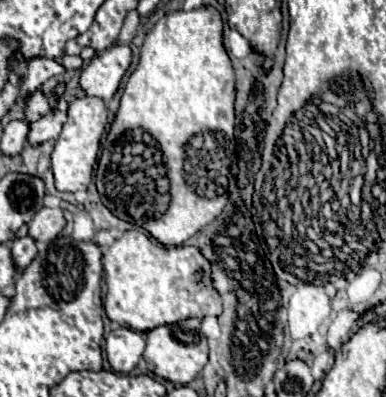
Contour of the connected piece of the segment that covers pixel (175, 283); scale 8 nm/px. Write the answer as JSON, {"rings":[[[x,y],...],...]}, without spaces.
{"rings":[[[128,230],[102,258],[106,270],[104,310],[112,322],[138,332],[186,318],[220,316],[222,300],[212,286],[210,262],[194,246],[160,246],[144,232]]]}

